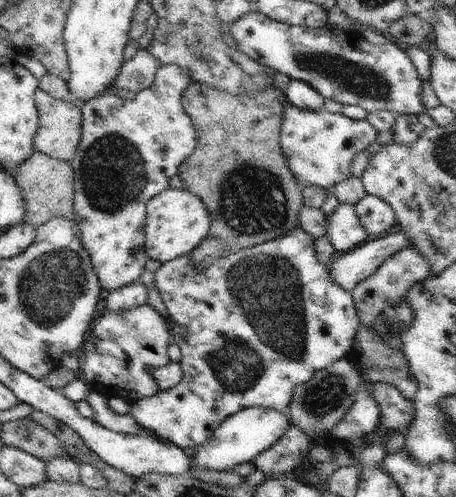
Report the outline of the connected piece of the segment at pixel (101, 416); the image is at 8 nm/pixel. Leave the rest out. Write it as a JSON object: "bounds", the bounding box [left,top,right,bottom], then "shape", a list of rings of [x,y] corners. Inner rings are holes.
{"bounds":[88,391,171,444],"shape":[[[90,391],[88,403],[90,408],[94,411],[94,420],[97,424],[101,424],[104,428],[120,434],[130,433],[132,436],[138,436],[138,434],[148,434],[148,436],[152,436],[152,438],[156,438],[156,440],[160,440],[160,442],[164,442],[164,444],[171,443],[171,440],[162,438],[162,436],[156,436],[154,432],[144,430],[136,422],[136,420],[134,420],[134,417],[131,414],[120,416],[113,410],[110,410],[108,400],[109,398],[104,398],[102,394],[98,394],[96,391]]]}

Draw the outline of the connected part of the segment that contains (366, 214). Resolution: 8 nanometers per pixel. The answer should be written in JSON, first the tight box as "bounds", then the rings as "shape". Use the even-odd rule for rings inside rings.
{"bounds":[355,195,397,235],"shape":[[[366,195],[355,205],[356,214],[367,234],[379,235],[397,229],[396,212],[390,204],[380,200],[377,196]]]}

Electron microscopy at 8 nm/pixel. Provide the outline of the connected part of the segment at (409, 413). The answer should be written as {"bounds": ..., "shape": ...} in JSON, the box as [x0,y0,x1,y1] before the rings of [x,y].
{"bounds":[362,381,414,449],"shape":[[[378,381],[372,383],[370,392],[380,408],[380,424],[376,426],[376,430],[372,434],[366,436],[366,440],[362,444],[363,449],[369,444],[376,443],[384,434],[388,439],[394,432],[400,432],[406,436],[408,428],[412,426],[412,420],[414,420],[414,400],[406,400],[398,388]]]}

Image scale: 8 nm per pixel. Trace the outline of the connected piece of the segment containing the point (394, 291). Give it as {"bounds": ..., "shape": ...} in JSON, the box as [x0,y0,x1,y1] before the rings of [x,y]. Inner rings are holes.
{"bounds":[351,247,432,328],"shape":[[[406,247],[400,250],[398,254],[390,256],[382,266],[378,266],[378,270],[372,276],[362,280],[351,292],[357,316],[359,317],[359,324],[366,326],[366,328],[373,325],[373,319],[376,316],[393,309],[400,302],[405,292],[408,292],[414,284],[418,284],[418,282],[422,282],[430,276],[430,270],[432,270],[430,262],[414,247]]]}

